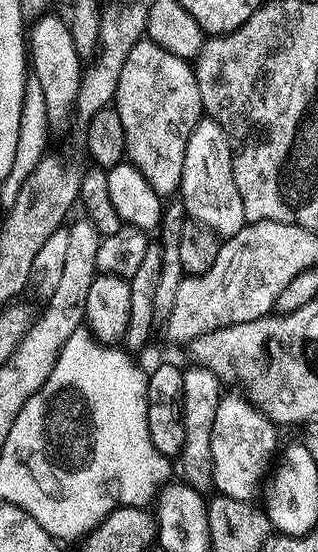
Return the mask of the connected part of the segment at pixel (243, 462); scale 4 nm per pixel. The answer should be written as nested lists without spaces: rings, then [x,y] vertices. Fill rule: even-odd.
[[[225,393],[221,397],[212,425],[210,456],[212,486],[220,489],[217,491],[223,497],[252,502],[255,494],[257,493],[257,497],[261,493],[266,475],[278,454],[276,430],[278,431],[277,423],[270,421],[260,407],[249,401],[243,393],[241,395]]]

